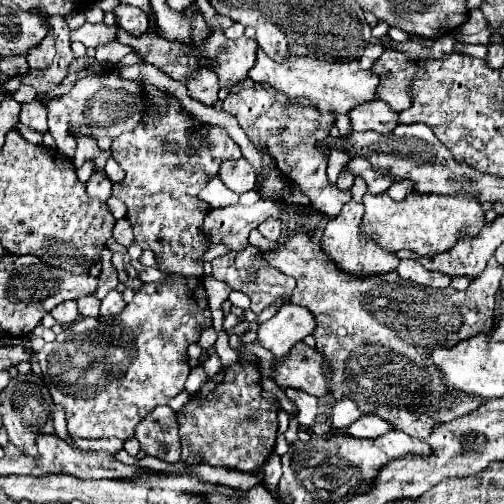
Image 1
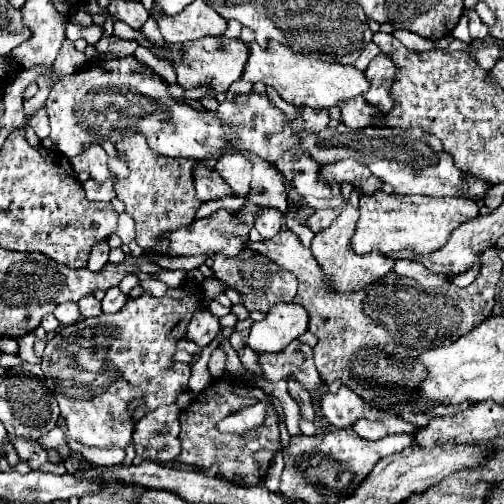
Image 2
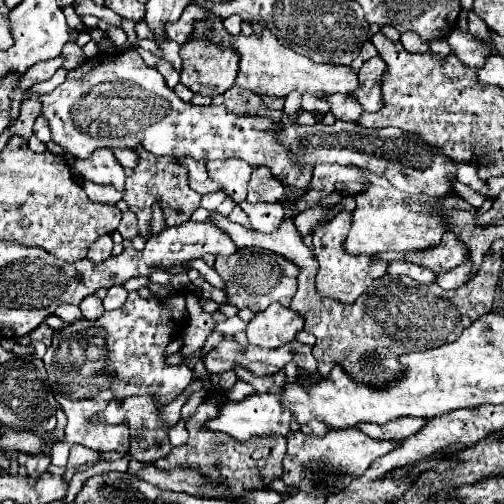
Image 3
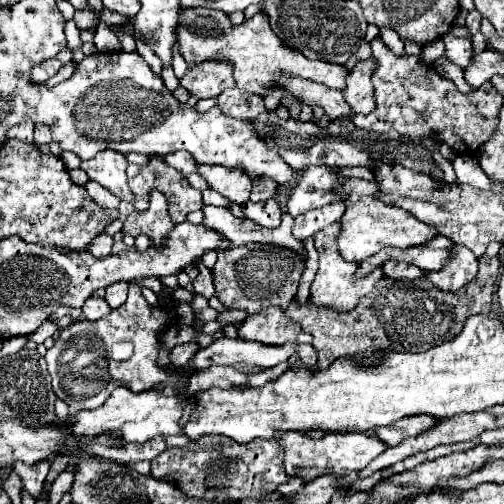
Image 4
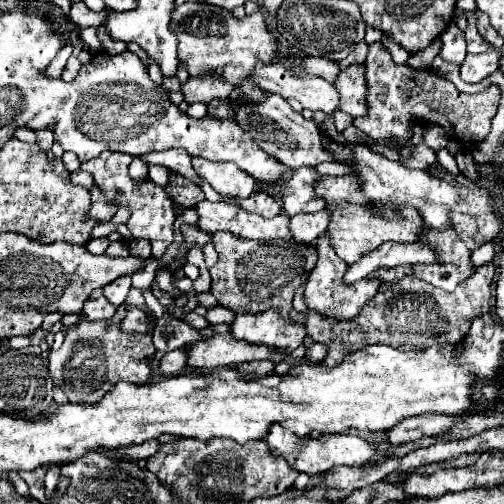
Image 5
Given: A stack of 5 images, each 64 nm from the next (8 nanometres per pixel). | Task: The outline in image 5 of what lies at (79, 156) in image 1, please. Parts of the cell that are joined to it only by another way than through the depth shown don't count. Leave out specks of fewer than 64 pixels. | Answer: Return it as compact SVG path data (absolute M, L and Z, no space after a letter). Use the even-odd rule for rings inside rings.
M102 152L98 158L92 158L82 164L82 170L90 172L94 176L94 182L102 188L104 196L108 200L116 200L122 206L128 206L132 210L132 216L128 220L128 230L134 236L150 236L152 238L152 256L162 258L166 248L172 244L174 236L174 212L172 202L162 186L154 182L144 182L142 186L134 186L132 178L128 176L128 166L132 162L132 156L124 156L122 152Z

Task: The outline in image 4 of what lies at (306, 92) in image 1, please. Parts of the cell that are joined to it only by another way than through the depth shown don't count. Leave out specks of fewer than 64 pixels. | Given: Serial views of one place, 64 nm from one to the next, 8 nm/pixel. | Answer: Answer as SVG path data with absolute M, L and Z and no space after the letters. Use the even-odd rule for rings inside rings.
M182 8L178 22L180 26L176 32L178 32L180 54L184 56L184 60L188 64L200 60L232 60L236 86L244 92L264 96L264 90L280 86L282 76L312 80L334 90L346 88L346 76L348 76L346 66L310 60L300 52L282 46L280 38L270 30L268 18L262 12L240 26L230 26L230 20L224 12L206 10L206 8Z

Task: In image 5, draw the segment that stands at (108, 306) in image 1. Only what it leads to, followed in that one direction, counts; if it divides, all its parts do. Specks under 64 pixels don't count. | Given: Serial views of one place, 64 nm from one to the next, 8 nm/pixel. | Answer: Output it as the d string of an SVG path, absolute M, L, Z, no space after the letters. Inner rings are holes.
M120 278L120 280L114 280L114 284L108 284L104 288L104 296L108 298L110 304L114 306L120 306L124 304L126 296L128 296L128 290L130 290L130 278Z

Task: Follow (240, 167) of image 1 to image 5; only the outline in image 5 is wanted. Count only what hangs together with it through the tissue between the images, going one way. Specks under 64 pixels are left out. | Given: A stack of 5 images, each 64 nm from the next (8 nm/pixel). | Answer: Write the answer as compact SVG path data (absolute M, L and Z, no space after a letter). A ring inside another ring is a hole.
M192 158L194 170L220 194L226 198L248 198L254 188L252 176L244 176L234 164L212 164L208 160Z

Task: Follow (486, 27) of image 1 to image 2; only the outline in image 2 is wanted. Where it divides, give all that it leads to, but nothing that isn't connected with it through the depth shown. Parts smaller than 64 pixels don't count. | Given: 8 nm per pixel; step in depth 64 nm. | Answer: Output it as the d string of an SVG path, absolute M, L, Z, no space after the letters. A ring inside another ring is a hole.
M470 10L470 12L468 12L468 20L469 34L472 40L478 40L478 42L480 42L489 35L488 26L480 20L480 16L478 16L474 10Z

